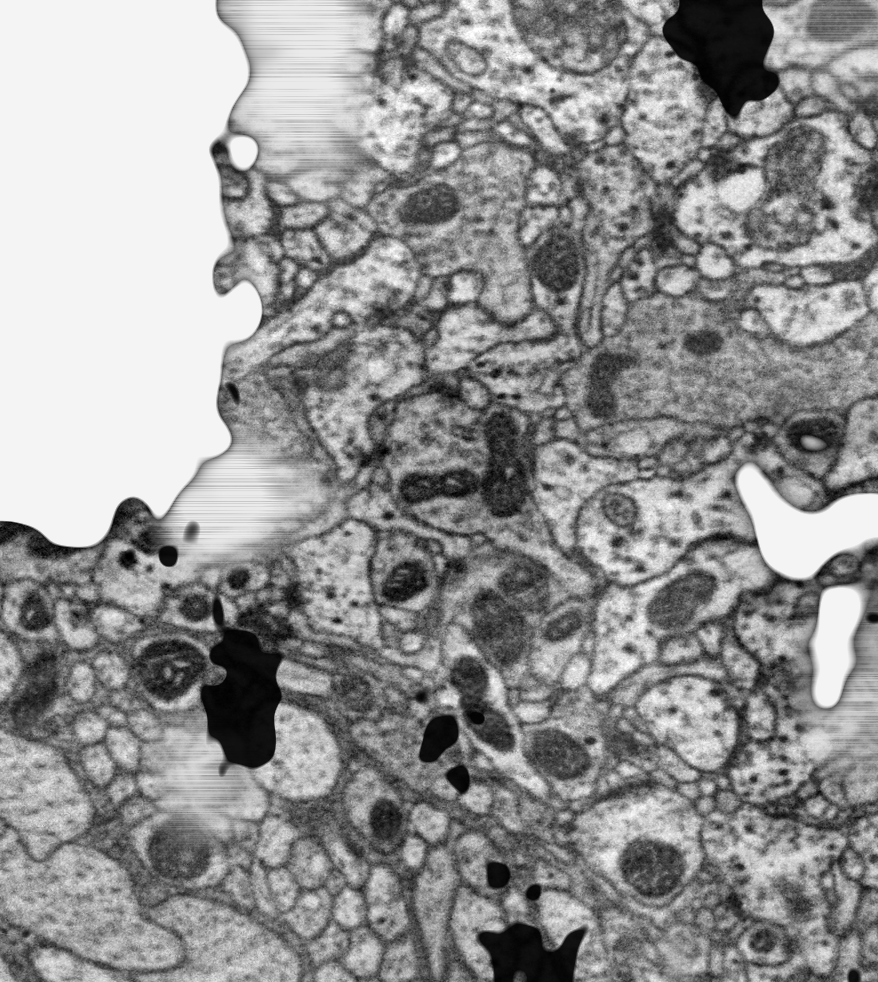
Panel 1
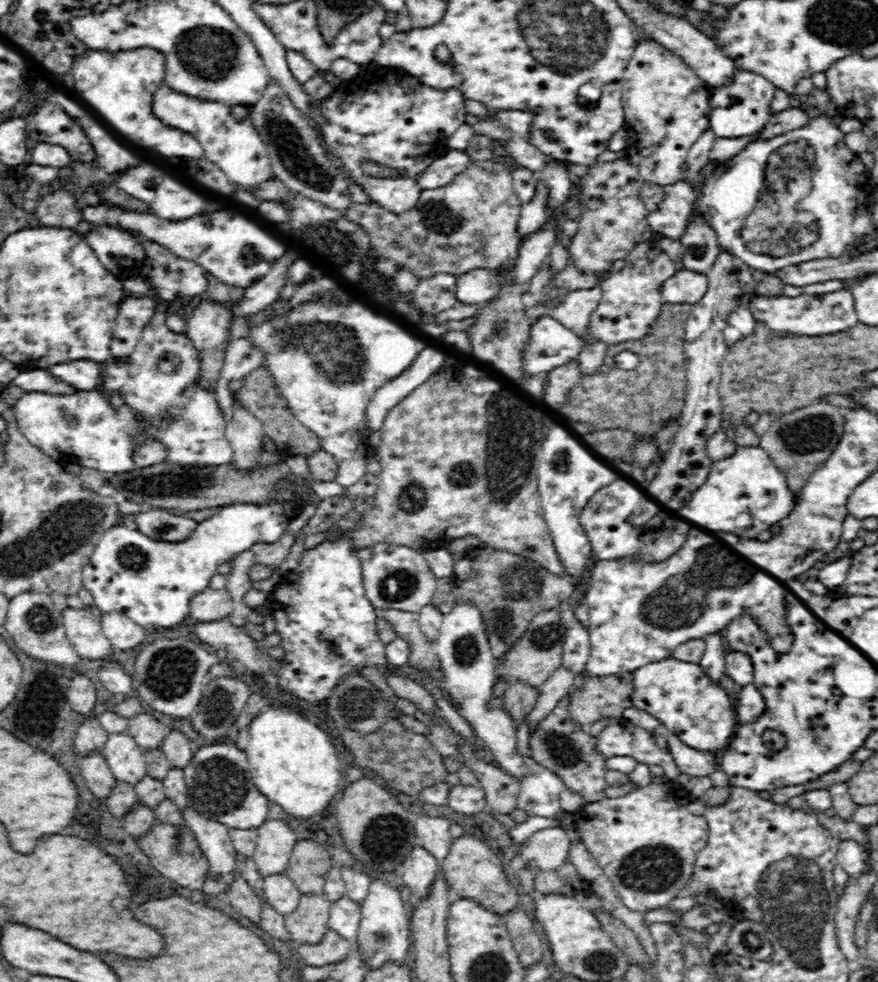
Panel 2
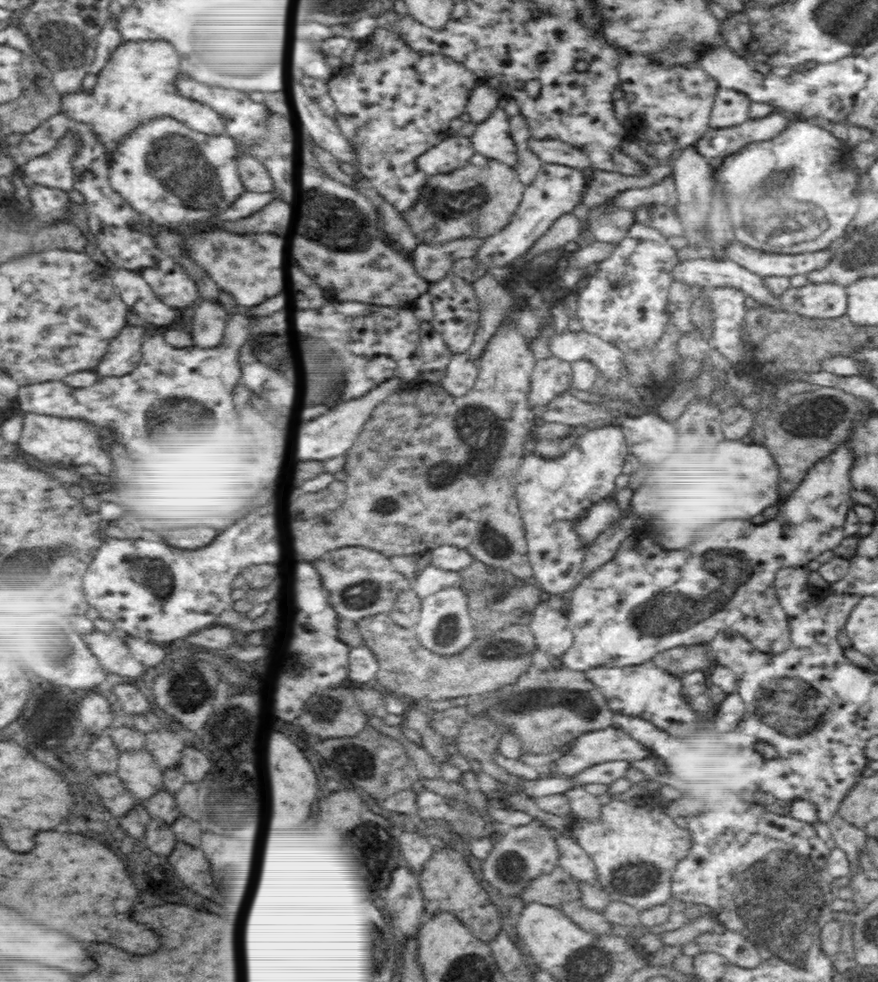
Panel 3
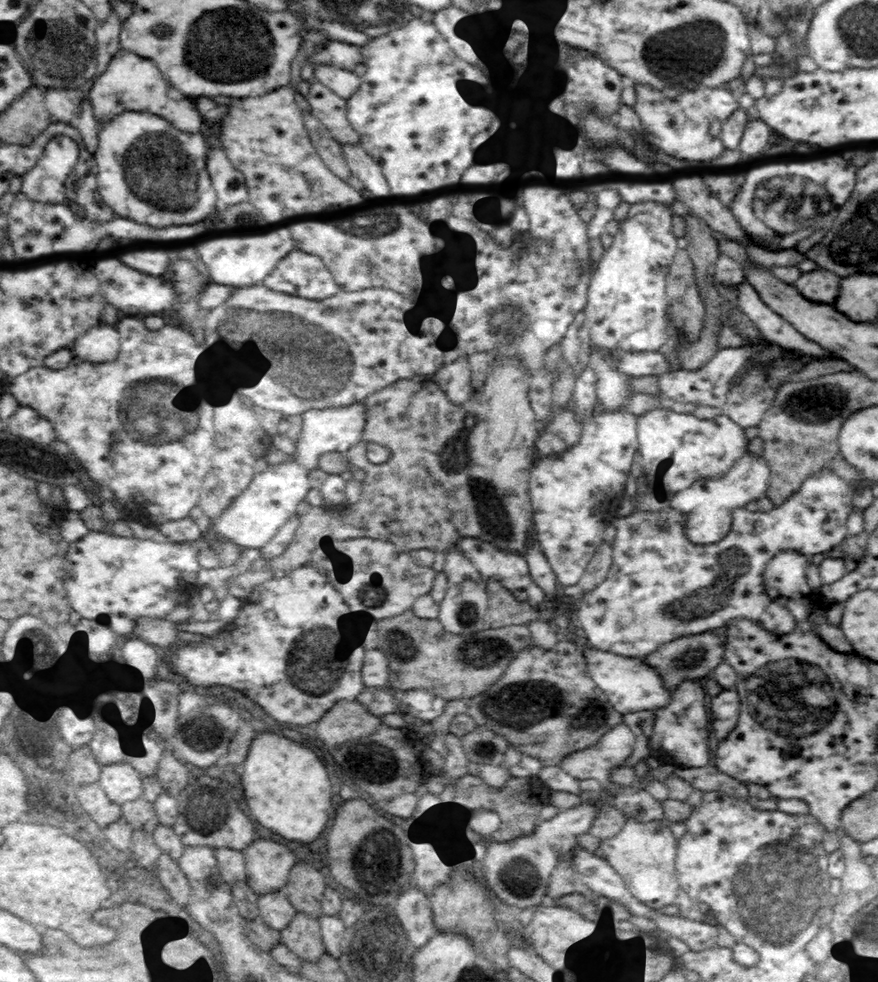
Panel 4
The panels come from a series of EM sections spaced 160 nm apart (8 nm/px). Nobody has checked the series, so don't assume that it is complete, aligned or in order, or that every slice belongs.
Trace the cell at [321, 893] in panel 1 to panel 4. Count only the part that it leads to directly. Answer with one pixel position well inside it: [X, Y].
[304, 937]

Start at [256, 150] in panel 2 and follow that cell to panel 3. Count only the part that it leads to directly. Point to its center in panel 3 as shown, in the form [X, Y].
[245, 118]

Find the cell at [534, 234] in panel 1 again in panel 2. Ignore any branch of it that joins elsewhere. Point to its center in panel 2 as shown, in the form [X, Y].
[533, 215]

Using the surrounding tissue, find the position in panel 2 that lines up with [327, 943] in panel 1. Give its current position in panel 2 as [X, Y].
[328, 941]

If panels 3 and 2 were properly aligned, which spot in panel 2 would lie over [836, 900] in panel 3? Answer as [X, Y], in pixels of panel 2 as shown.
[843, 893]

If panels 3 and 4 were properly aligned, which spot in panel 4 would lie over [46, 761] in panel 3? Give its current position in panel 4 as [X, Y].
[32, 757]

